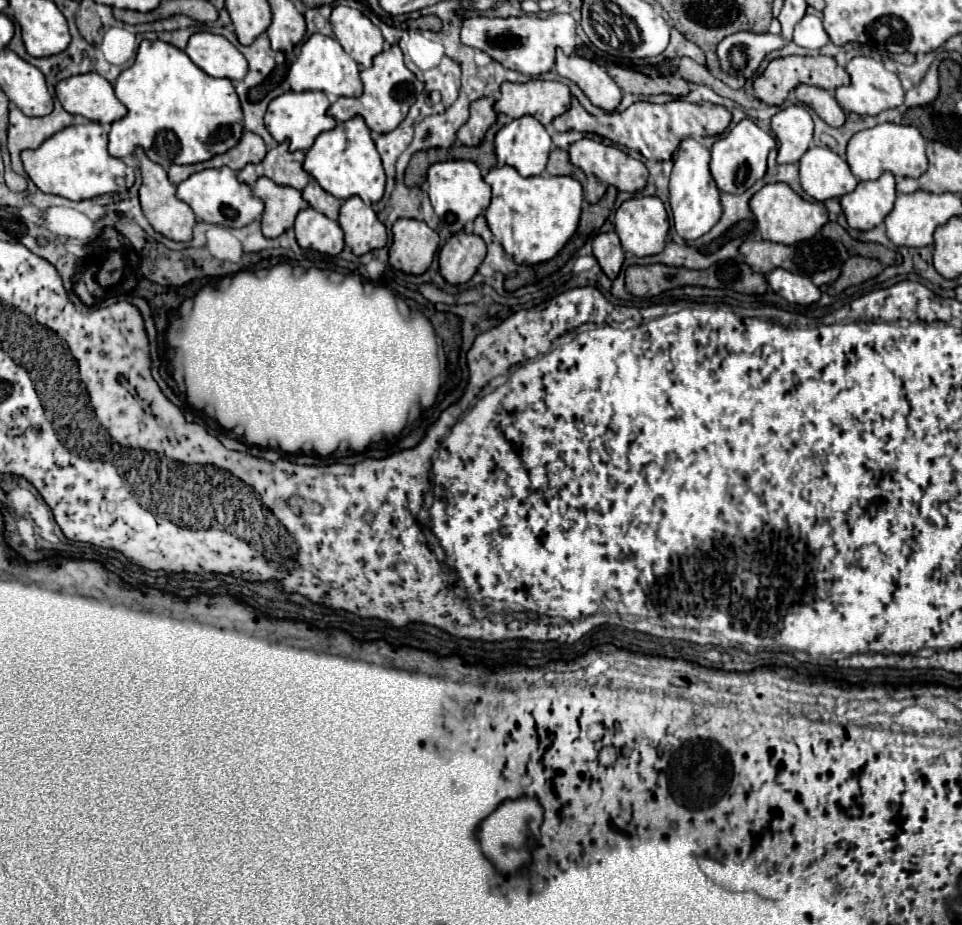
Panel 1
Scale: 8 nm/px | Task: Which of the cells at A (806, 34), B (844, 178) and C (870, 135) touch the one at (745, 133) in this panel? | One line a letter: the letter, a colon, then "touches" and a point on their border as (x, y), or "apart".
A: apart
B: apart
C: apart

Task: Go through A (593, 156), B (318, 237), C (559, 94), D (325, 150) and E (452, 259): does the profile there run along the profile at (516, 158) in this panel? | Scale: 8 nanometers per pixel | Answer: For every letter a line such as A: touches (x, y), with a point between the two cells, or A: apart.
A: apart
B: apart
C: touches (533, 117)
D: apart
E: apart

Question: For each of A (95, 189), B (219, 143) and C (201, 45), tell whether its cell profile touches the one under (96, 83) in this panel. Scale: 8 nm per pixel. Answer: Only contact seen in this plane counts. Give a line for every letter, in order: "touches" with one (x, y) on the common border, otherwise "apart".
A: touches (96, 121)
B: touches (121, 103)
C: apart

